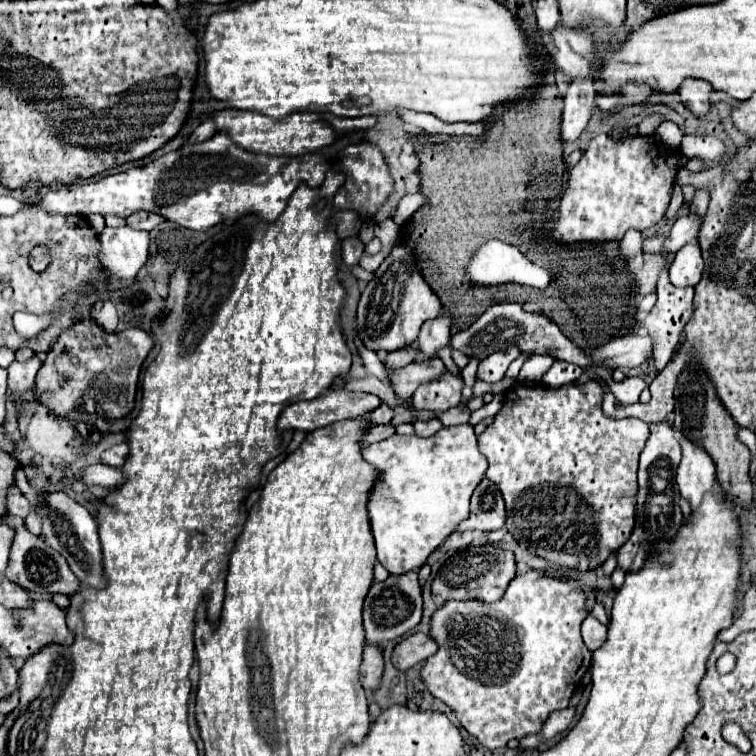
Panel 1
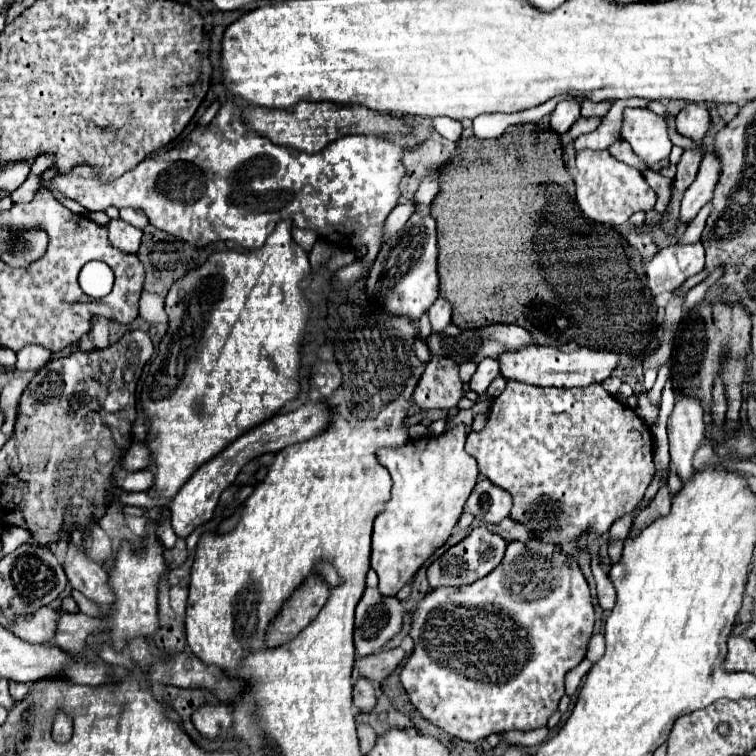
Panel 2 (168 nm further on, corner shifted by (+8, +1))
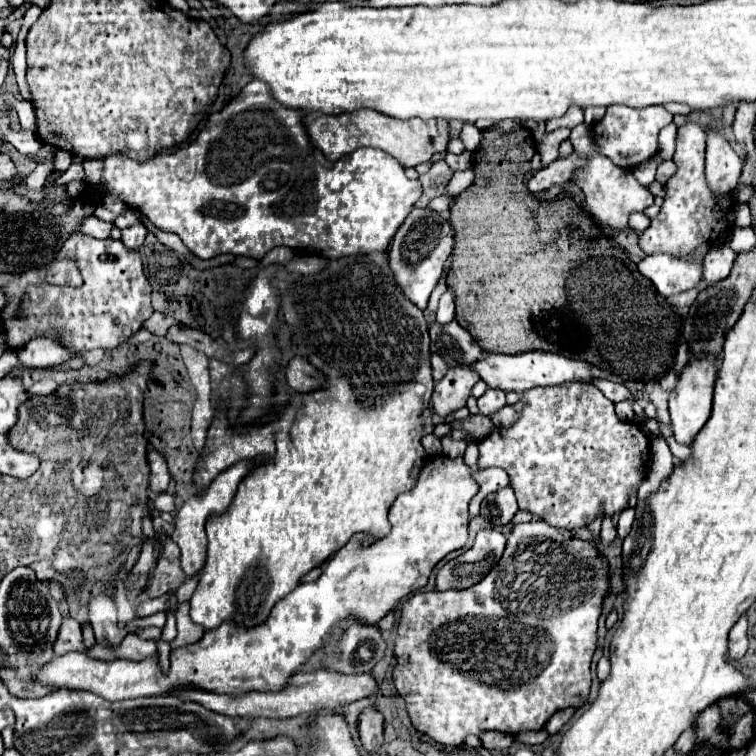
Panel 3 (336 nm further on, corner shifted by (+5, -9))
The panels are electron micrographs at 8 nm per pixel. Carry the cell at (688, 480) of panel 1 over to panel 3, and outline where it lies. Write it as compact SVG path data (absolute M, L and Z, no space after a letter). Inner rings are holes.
M690 359L684 369L676 375L676 387L670 393L670 417L672 417L672 431L678 443L690 445L696 433L704 427L712 411L712 391L718 373L718 363L714 359Z

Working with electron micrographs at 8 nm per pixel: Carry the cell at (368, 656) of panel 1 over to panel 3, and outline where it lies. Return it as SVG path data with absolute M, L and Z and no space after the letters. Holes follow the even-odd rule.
M374 707L364 709L364 713L360 715L358 731L360 731L362 747L368 753L376 753L380 749L380 745L384 743L384 717L382 717L382 713L378 713Z

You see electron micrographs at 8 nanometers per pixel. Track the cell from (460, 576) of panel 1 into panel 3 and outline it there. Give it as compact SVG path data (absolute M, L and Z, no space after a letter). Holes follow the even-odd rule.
M482 529L476 535L474 545L448 561L436 577L436 589L466 589L478 583L486 573L494 567L494 563L502 557L506 547L506 537L496 529Z

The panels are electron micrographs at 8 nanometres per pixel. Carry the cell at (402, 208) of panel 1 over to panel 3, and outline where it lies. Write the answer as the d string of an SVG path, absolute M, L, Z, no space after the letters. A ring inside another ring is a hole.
M472 169L456 171L456 173L454 173L454 177L450 179L450 183L448 183L446 191L448 191L450 195L460 195L464 189L468 189L468 187L472 185L472 181L474 181L474 171L472 171Z

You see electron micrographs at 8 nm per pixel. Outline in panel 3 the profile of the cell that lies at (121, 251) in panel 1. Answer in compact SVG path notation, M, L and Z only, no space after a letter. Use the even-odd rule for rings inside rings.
M134 223L134 227L126 227L122 229L122 243L128 247L128 249L138 249L142 243L144 243L144 237L146 237L146 227L142 223Z

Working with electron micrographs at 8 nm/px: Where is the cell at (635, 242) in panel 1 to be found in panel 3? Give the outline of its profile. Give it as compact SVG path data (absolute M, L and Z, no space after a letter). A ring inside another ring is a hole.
M634 213L634 215L630 215L628 225L630 225L630 229L634 229L640 235L640 233L644 233L644 229L650 227L650 219L644 213Z

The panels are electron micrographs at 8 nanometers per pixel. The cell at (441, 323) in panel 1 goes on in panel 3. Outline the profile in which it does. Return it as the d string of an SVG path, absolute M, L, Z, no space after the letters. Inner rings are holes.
M448 289L442 297L440 297L440 305L436 311L436 321L438 323L448 323L450 319L454 319L454 291Z

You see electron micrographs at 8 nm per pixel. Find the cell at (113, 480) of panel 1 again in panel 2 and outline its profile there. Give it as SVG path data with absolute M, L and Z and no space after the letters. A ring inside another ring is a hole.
M149 469L127 473L127 477L121 481L123 491L147 491L153 485L153 473Z

